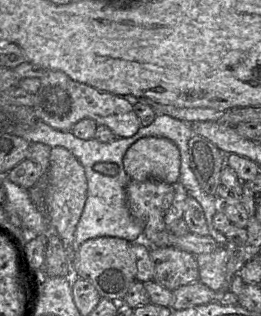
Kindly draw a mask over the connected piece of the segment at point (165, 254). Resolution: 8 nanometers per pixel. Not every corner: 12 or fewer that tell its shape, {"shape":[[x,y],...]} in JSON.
{"shape":[[149,246],[153,281],[173,291],[199,280],[196,256]]}

